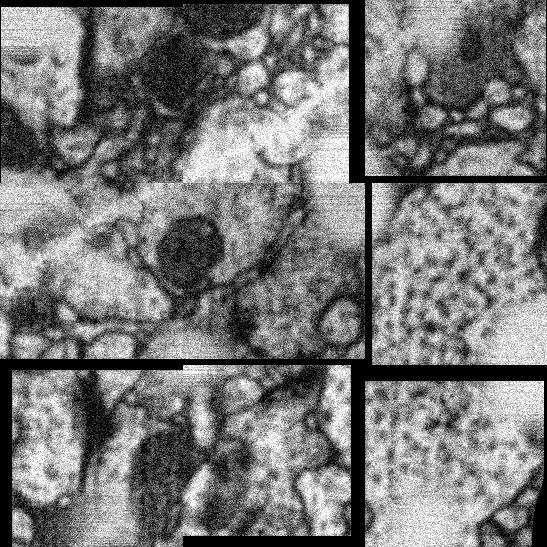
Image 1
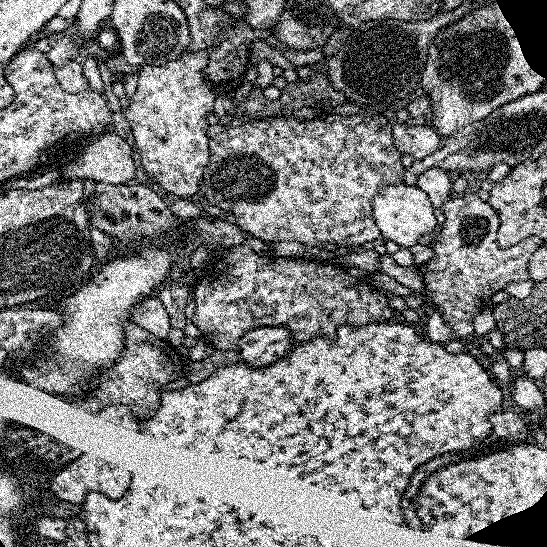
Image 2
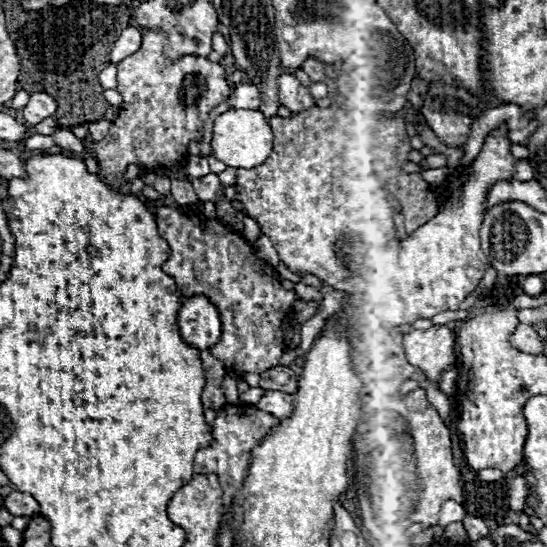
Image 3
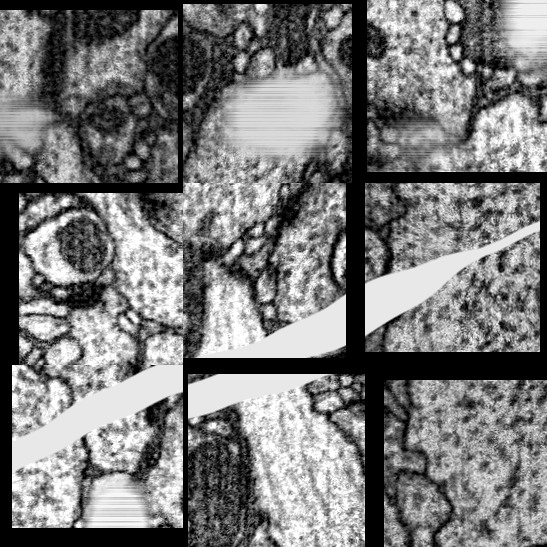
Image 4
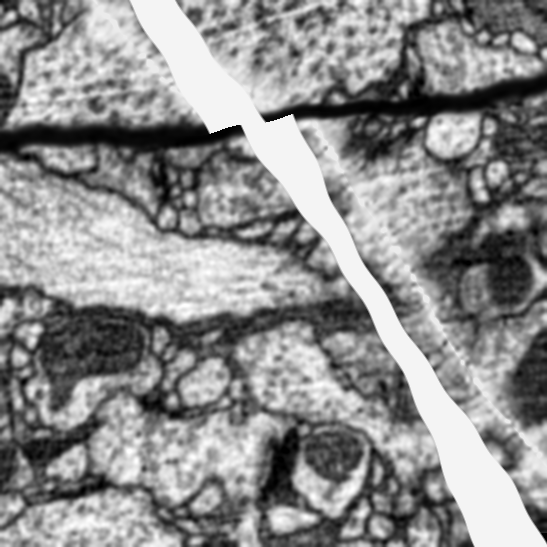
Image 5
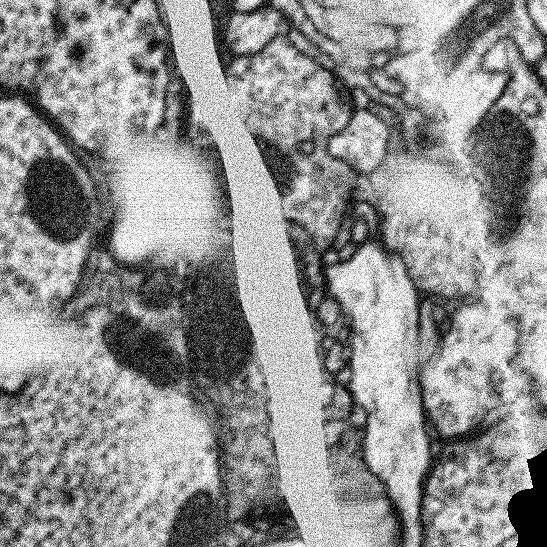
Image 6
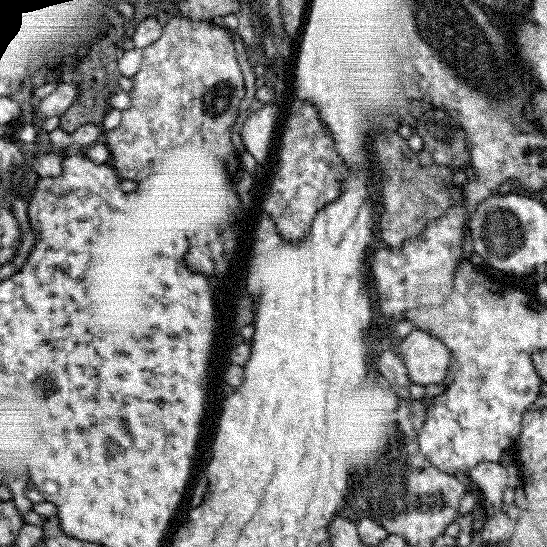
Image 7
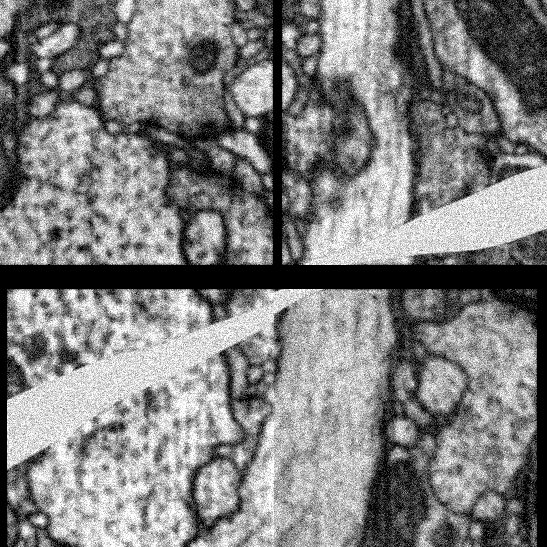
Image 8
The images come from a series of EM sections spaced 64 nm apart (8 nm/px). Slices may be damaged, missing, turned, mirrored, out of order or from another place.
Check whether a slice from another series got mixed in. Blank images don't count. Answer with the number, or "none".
6

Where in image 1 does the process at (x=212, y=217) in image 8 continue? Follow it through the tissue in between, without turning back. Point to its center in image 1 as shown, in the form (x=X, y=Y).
(x=340, y=323)

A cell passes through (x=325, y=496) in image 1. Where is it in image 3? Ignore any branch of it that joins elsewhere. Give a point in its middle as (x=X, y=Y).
(x=198, y=507)

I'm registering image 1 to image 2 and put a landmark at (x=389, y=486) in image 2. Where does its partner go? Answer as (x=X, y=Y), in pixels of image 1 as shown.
(x=535, y=294)

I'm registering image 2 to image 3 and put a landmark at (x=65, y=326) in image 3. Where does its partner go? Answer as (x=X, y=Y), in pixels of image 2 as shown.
(x=336, y=450)

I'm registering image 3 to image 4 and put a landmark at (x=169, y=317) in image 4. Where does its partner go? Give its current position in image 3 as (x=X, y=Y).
(x=427, y=308)

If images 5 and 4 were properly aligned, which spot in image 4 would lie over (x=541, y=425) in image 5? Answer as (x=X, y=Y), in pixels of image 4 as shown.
(x=27, y=41)

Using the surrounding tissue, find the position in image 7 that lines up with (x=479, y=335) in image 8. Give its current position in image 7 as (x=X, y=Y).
(x=470, y=314)

